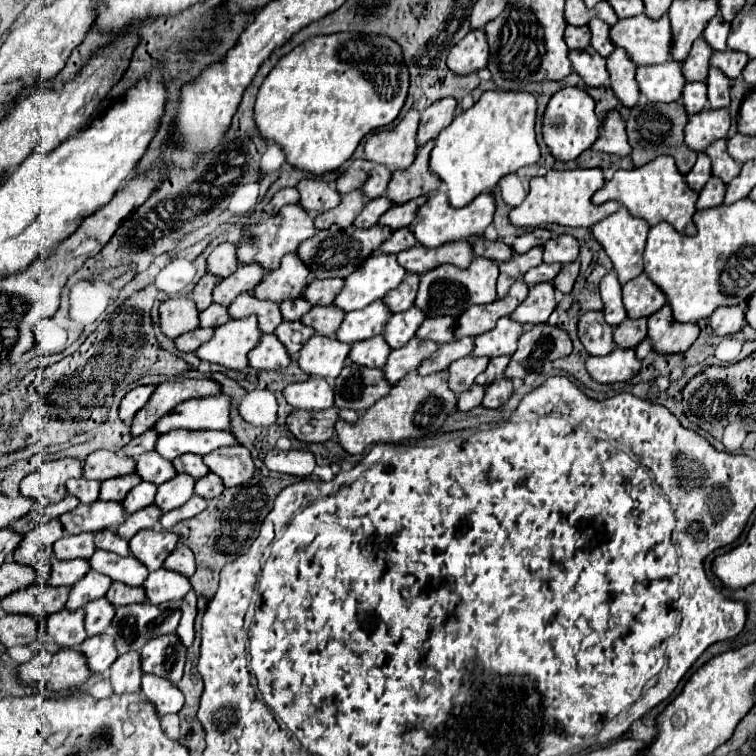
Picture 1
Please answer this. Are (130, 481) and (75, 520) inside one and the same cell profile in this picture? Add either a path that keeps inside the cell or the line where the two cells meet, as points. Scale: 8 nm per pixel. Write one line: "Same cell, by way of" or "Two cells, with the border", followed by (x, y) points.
Two cells, with the border (98, 499), (103, 502), (113, 501), (122, 503)

